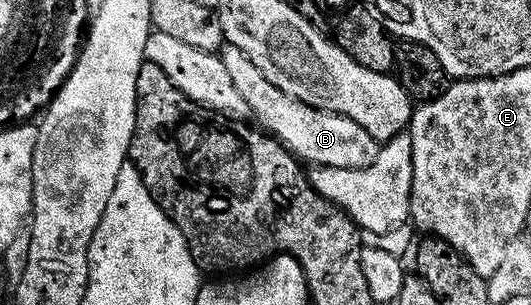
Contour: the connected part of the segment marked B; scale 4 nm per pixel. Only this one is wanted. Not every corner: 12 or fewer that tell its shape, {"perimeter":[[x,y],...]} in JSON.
{"perimeter":[[237,46],[219,56],[250,114],[302,162],[362,169],[379,142],[296,101]]}

